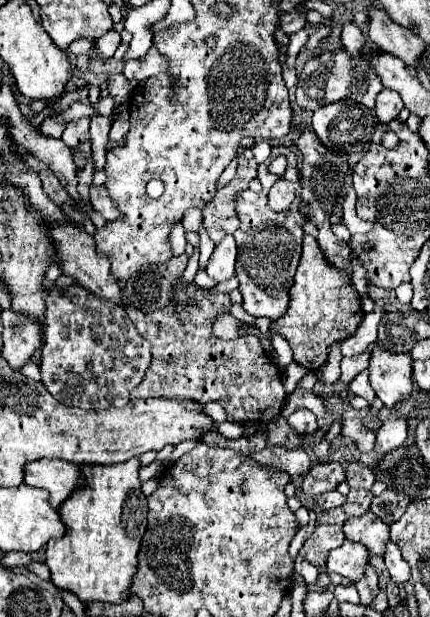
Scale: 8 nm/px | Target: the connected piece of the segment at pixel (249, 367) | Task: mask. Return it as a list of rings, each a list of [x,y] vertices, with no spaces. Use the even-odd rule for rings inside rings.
[[[180,279],[174,281],[170,303],[154,313],[142,313],[126,305],[128,319],[152,345],[152,365],[142,385],[138,385],[130,397],[186,397],[202,405],[212,399],[226,409],[228,421],[236,423],[268,423],[278,417],[286,399],[282,373],[262,349],[260,339],[256,335],[244,335],[230,343],[212,333],[216,317],[230,313],[230,307],[232,301],[228,293],[210,293],[194,281],[184,283]]]

